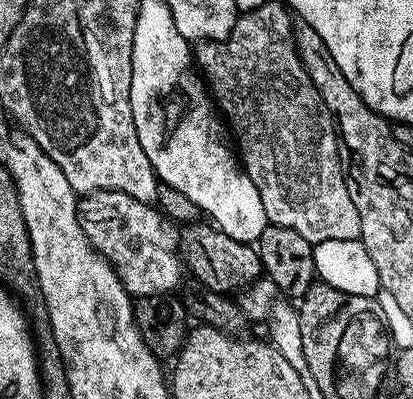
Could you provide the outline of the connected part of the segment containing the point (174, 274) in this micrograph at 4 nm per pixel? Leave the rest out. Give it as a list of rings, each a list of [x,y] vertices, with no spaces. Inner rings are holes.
[[[97,190],[94,194],[84,195],[80,199],[79,213],[81,227],[87,240],[113,265],[119,280],[125,285],[125,291],[130,296],[138,299],[156,294],[173,294],[176,291],[176,286],[181,282],[181,274],[183,275],[179,230],[160,209],[154,208],[150,203],[135,200],[122,190]]]

